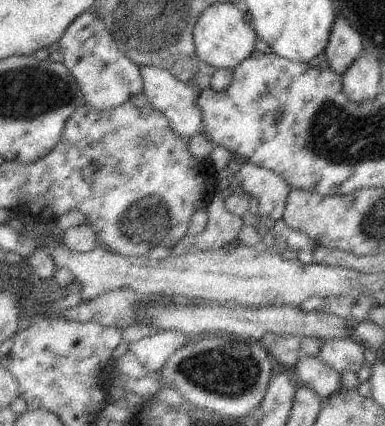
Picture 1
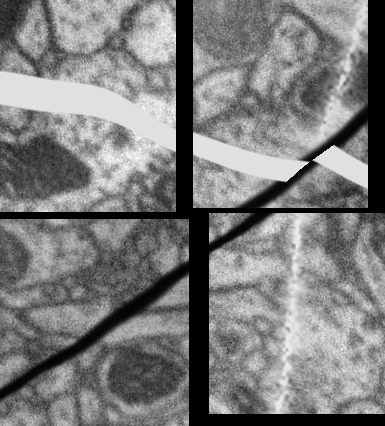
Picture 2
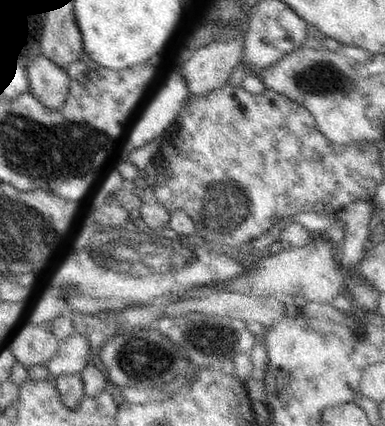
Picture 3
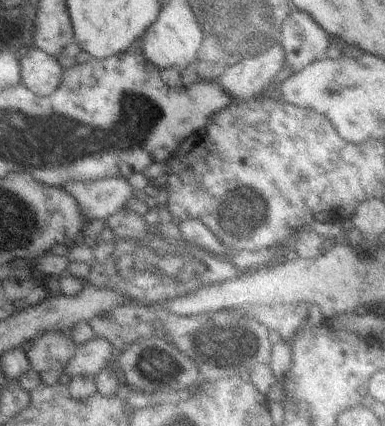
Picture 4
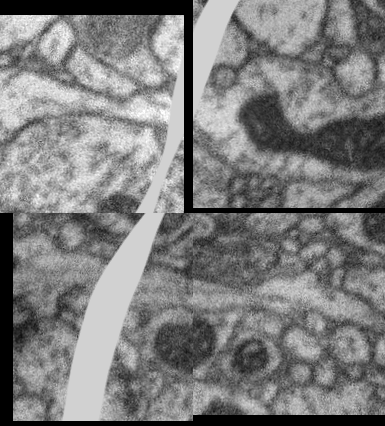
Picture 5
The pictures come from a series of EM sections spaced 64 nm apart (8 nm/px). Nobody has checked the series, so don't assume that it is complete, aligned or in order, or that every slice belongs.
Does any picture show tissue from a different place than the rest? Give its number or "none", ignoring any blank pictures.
none

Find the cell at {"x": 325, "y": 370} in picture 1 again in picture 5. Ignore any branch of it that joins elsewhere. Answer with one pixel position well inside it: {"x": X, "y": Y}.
{"x": 297, "y": 344}

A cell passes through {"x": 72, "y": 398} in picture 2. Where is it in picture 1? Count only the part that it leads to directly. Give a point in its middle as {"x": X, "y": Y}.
{"x": 305, "y": 405}

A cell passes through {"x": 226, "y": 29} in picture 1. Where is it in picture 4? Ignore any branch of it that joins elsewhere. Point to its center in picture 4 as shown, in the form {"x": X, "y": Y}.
{"x": 173, "y": 42}

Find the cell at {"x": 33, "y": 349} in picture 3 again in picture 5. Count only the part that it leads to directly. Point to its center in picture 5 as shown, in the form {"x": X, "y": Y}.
{"x": 349, "y": 347}

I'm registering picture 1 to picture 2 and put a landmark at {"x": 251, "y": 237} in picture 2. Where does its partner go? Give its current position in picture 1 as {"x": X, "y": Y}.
{"x": 138, "y": 247}

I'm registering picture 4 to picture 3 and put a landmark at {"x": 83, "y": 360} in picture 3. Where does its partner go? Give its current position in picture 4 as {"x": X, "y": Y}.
{"x": 97, "y": 368}

